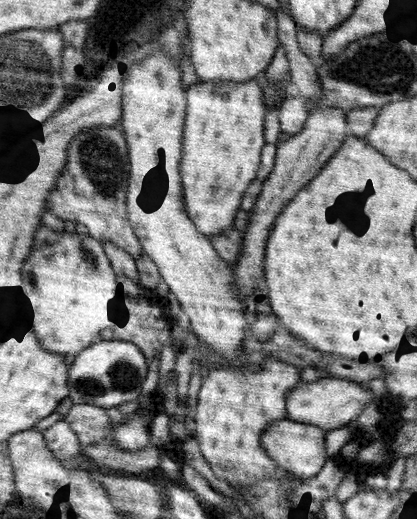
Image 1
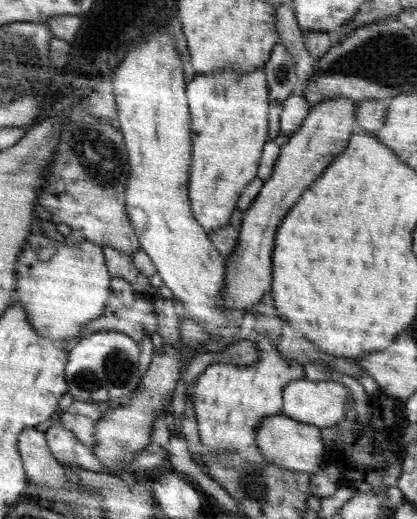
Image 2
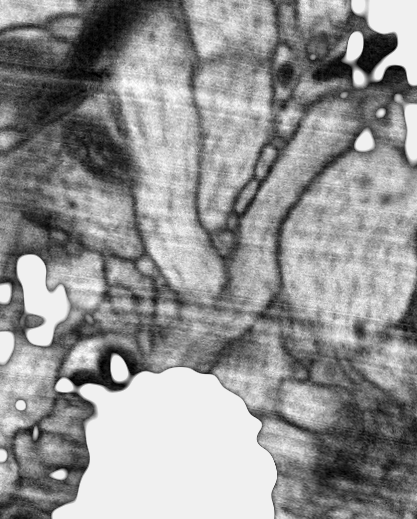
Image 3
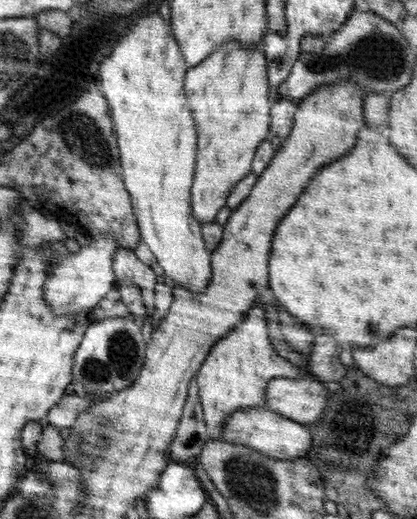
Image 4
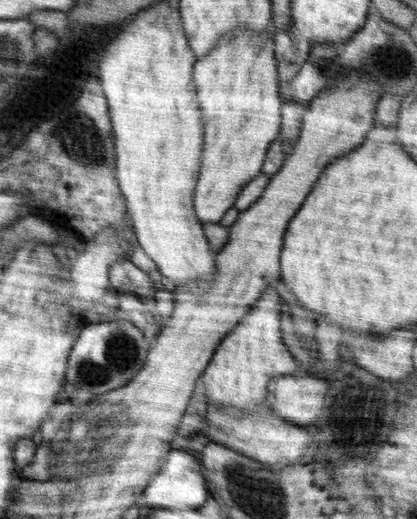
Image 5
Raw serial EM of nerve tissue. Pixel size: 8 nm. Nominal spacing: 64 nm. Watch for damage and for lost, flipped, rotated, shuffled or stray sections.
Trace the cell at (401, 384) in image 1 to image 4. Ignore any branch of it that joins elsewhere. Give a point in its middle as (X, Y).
(393, 364)

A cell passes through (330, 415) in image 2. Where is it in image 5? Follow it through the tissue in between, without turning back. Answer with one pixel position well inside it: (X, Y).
(299, 398)

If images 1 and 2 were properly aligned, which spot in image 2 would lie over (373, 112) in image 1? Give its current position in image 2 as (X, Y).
(380, 108)

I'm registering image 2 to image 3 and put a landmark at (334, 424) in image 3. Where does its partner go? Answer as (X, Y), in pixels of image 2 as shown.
(330, 416)

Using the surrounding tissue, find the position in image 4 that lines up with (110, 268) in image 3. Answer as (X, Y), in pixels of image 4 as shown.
(116, 257)

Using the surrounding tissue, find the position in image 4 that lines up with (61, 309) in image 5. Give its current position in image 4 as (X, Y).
(68, 308)

